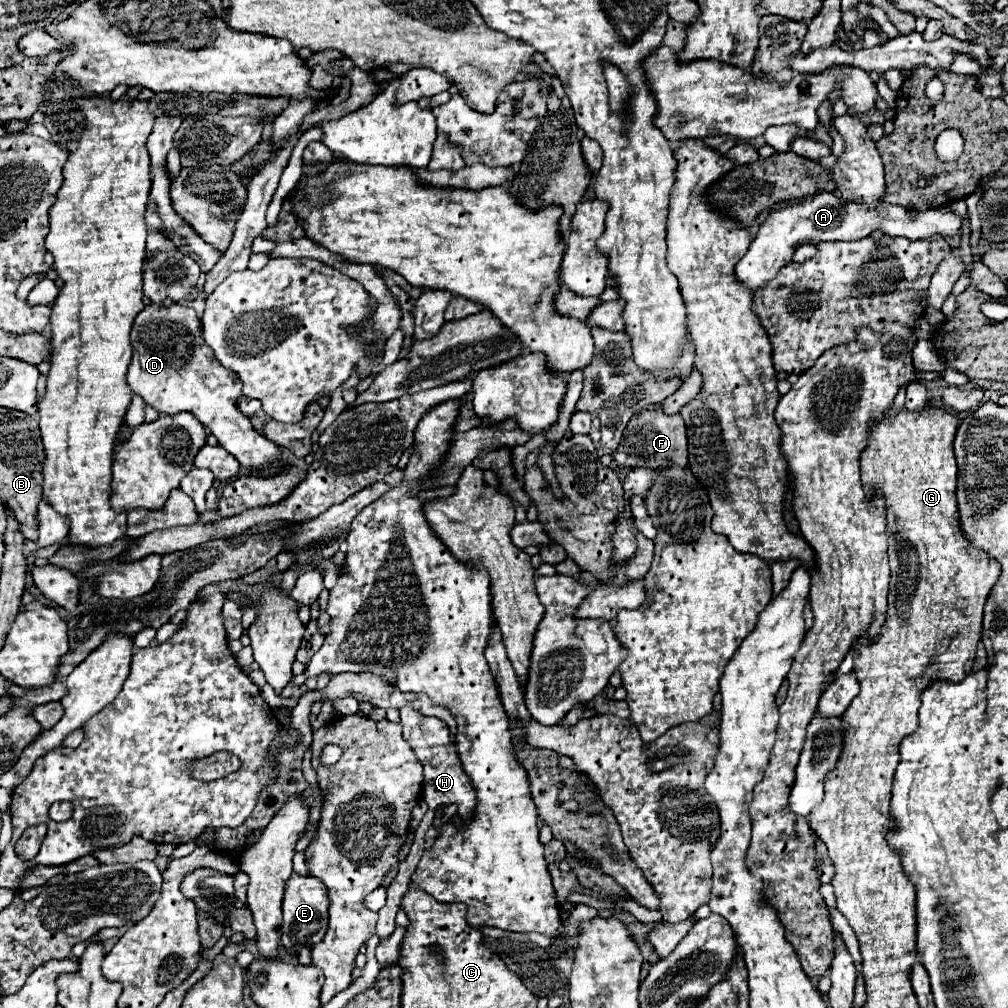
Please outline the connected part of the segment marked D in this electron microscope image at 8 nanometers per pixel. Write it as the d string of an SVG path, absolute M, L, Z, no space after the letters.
M150 304L146 306L134 320L132 326L132 364L128 368L128 384L134 394L142 396L144 402L152 408L156 408L162 414L178 414L178 412L190 412L202 426L208 426L212 434L218 438L220 446L226 448L244 468L262 468L270 462L274 462L280 456L280 446L272 444L268 438L260 436L250 418L246 418L238 406L236 400L242 394L242 384L232 372L224 370L224 366L214 358L212 348L204 342L198 316L192 308L182 304Z

